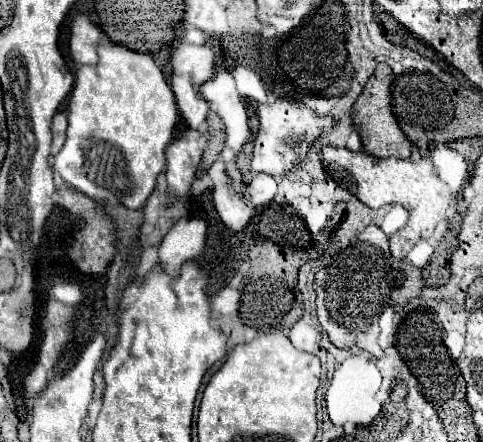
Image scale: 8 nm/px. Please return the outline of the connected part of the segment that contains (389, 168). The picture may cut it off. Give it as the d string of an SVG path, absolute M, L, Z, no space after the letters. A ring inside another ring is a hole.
M326 144L326 148L322 148L320 160L324 170L332 176L332 180L344 190L348 190L350 194L354 194L366 206L380 208L384 204L402 204L410 212L408 224L400 232L390 236L390 252L394 258L404 258L412 250L416 240L426 240L433 235L440 236L436 226L442 224L440 220L446 216L446 210L452 204L452 194L450 188L446 188L446 184L442 184L442 180L434 176L434 166L430 164L428 158L420 158L418 162L376 160L366 156L364 150L352 152L348 148L336 148ZM436 222L440 223L436 225ZM432 230L434 230L433 234Z

